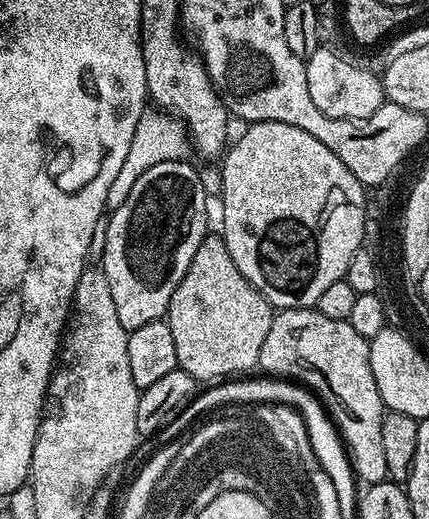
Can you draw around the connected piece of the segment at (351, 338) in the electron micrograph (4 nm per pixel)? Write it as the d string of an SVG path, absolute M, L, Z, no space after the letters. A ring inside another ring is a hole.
M317 308L284 309L275 312L272 327L268 327L268 335L264 335L258 369L270 375L286 375L290 361L311 365L326 380L329 392L358 413L358 425L346 425L346 434L342 436L357 480L366 485L387 480L388 458L384 456L380 427L388 410L382 402L380 387L376 387L376 375L372 375L369 340L360 336L349 321L328 319L328 315L320 315Z

